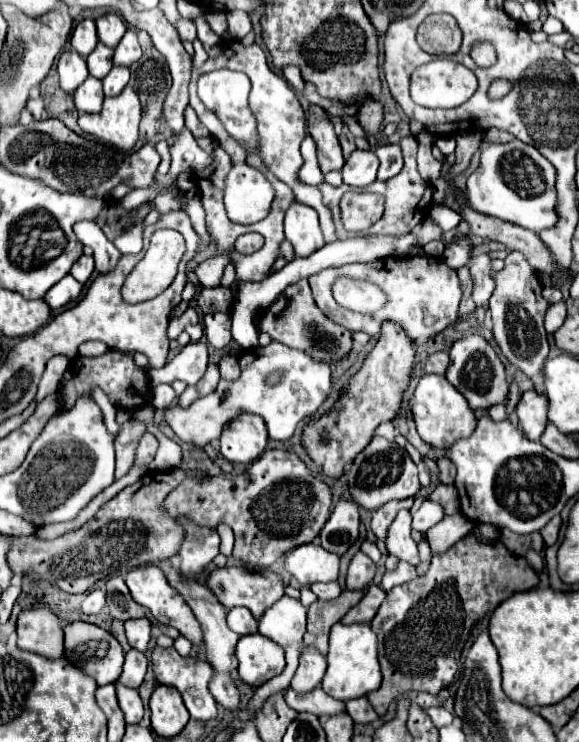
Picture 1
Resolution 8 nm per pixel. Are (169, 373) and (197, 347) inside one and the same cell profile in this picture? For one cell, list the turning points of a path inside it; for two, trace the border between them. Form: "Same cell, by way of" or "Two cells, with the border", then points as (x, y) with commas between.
Same cell, by way of (183, 362)

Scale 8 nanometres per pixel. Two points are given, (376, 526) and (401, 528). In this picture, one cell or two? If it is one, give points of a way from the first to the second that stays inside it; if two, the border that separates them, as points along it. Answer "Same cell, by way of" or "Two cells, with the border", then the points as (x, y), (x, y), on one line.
Two cells, with the border (384, 541), (387, 530), (395, 516), (402, 509), (409, 509)

